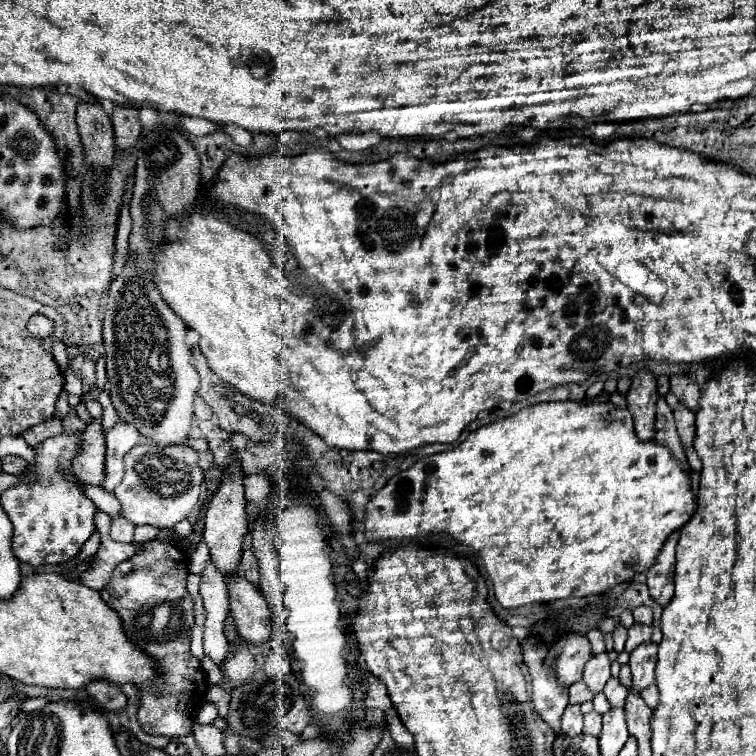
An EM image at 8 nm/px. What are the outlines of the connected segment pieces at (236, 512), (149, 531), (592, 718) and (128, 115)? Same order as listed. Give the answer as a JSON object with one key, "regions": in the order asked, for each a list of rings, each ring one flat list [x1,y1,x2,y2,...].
{"regions":[[[238,460,232,462,232,466,226,470,226,476,220,482,218,492,210,500,208,512,206,512,206,528,204,528,204,540,210,548,210,556,220,568,224,576,230,576,238,570,238,562,242,556,242,544,244,536,248,534,248,514,246,514,246,498,244,498,244,484,242,484,242,466]],[[136,526,136,532,134,532,134,542,138,542,138,544,142,544,142,542,146,542,146,540,154,540,156,536,158,536,158,528,154,528,154,526]],[[590,712,584,716,584,734,592,734,598,736,600,734,600,726,602,726,602,718,598,712]],[[116,106,110,118,112,118,112,124,114,124,116,146,124,152,130,152,132,146,136,144,140,132,142,132,140,118,138,118,138,108]]]}

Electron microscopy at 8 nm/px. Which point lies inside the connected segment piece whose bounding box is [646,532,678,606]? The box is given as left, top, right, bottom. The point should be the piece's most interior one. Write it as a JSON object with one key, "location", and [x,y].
{"location":[660,580]}

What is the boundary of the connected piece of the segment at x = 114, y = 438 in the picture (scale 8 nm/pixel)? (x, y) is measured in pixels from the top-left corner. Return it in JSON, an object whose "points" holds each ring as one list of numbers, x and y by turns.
{"points":[[118,420,114,428,106,432,106,480,104,490,114,492,114,488,124,478,124,456,140,442,140,432,136,426]]}

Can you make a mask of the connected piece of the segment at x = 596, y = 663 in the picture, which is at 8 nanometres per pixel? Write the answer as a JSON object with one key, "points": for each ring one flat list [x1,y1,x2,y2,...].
{"points":[[606,652,592,656,584,668,584,682,588,684,588,688,594,694,598,694,606,686,608,678,610,678,610,658,606,656]]}

